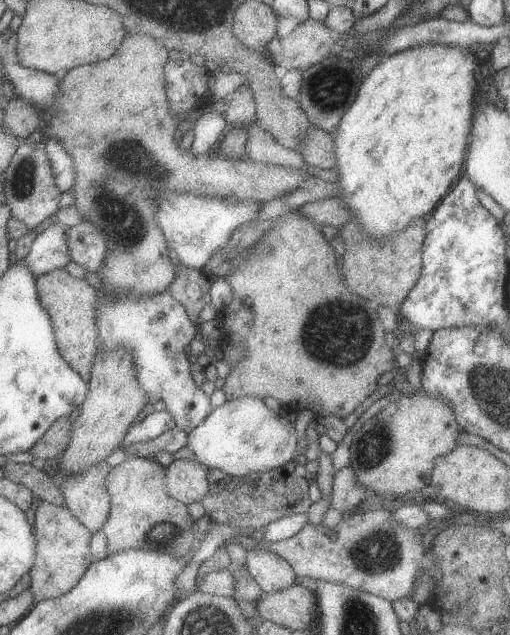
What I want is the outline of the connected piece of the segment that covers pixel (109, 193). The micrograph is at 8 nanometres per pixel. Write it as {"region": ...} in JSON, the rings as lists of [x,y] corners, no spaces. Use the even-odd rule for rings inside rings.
{"region":[[[141,33],[126,34],[108,59],[79,65],[58,75],[60,94],[56,103],[41,113],[39,129],[43,136],[59,141],[71,155],[74,164],[76,181],[71,189],[75,194],[72,207],[80,211],[81,220],[91,221],[92,225],[97,225],[106,234],[108,254],[96,271],[103,290],[119,292],[119,288],[123,288],[126,295],[133,297],[160,293],[176,277],[167,255],[166,240],[154,221],[156,207],[152,198],[157,193],[175,191],[219,198],[233,195],[239,201],[263,202],[292,193],[310,177],[305,169],[231,160],[225,156],[213,158],[209,154],[194,157],[190,150],[180,150],[173,141],[174,129],[182,120],[197,119],[202,110],[191,110],[185,119],[175,117],[169,110],[163,70],[168,61],[167,52],[167,48],[153,40],[153,37]],[[123,144],[127,144],[127,156],[119,154],[119,146],[123,148]]]}

